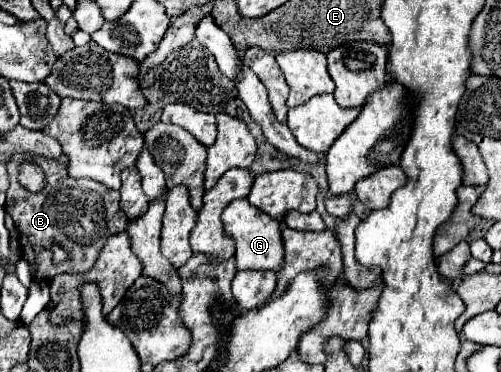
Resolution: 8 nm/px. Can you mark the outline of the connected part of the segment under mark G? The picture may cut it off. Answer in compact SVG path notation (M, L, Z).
M234 199L222 213L224 231L236 243L236 269L256 269L256 271L278 271L284 261L284 247L280 239L280 223L268 217L258 207L252 207L248 199Z

